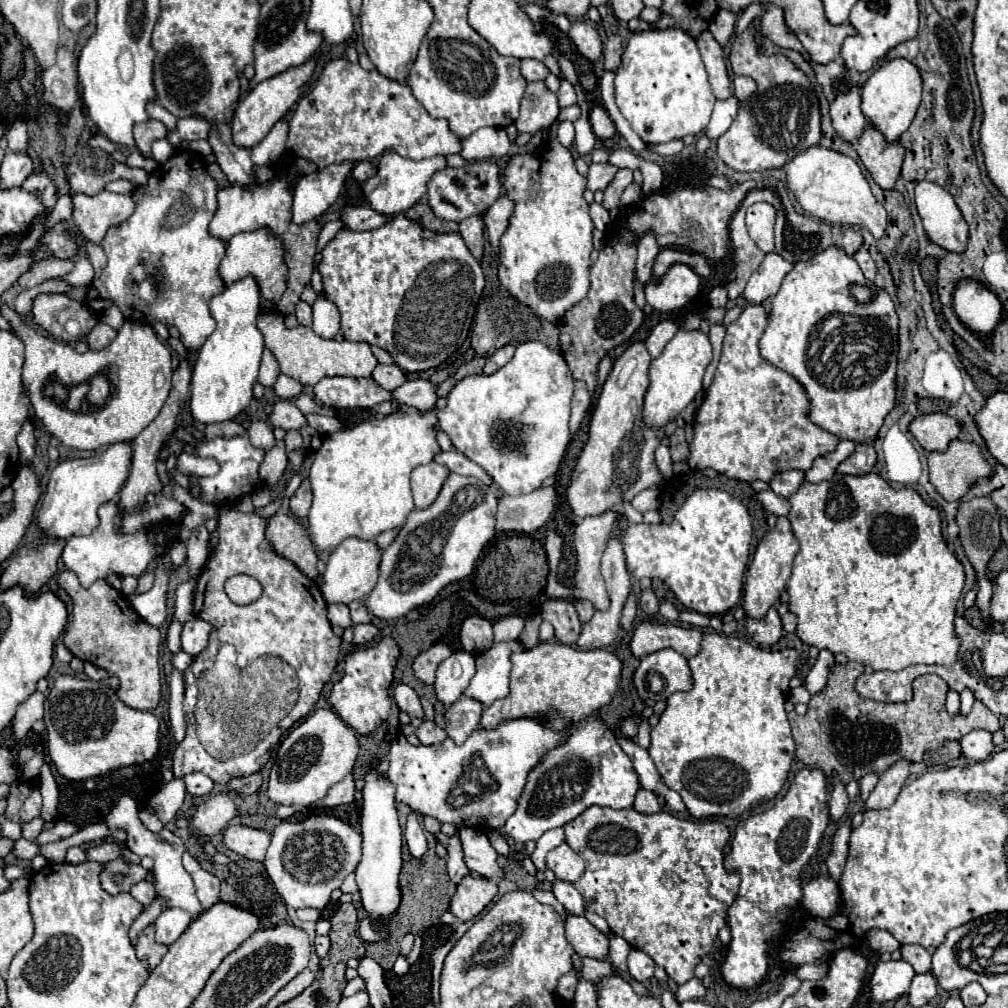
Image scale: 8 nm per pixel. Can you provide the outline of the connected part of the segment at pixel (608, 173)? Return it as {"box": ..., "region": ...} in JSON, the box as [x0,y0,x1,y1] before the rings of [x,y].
{"box":[588,164,618,192],"region":[[[590,164],[590,172],[588,172],[588,190],[596,192],[596,190],[604,190],[616,176],[618,168],[612,164]]]}

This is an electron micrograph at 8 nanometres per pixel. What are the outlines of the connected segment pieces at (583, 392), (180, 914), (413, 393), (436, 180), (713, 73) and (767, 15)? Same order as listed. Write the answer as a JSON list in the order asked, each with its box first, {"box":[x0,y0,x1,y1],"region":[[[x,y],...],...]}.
[{"box":[570,380,591,432],"region":[[[574,380],[574,396],[571,401],[570,432],[576,432],[582,418],[591,407],[591,395],[582,380]]]},{"box":[154,908,192,946],"region":[[[168,908],[168,910],[164,910],[158,916],[158,920],[154,922],[154,926],[156,926],[156,940],[166,944],[166,946],[172,944],[188,928],[190,920],[192,920],[190,912],[186,912],[182,908]]]},{"box":[394,378,438,410],"region":[[[418,378],[418,380],[408,380],[404,386],[394,390],[394,396],[398,402],[404,402],[420,410],[428,410],[436,406],[436,400],[438,400],[436,390],[438,390],[436,384],[432,384],[430,380]]]},{"box":[428,160,500,222],"region":[[[492,160],[470,162],[462,168],[444,168],[436,172],[428,184],[428,204],[434,214],[444,220],[462,222],[466,216],[484,214],[500,198],[500,168]]]},{"box":[696,30,732,100],"region":[[[710,30],[700,32],[700,36],[696,38],[696,44],[698,44],[702,60],[706,64],[706,72],[708,72],[708,80],[712,84],[714,96],[718,100],[730,98],[732,90],[730,90],[730,78],[728,78],[722,46],[714,40],[714,36],[712,36]]]},{"box":[762,6,806,56],"region":[[[768,6],[768,10],[764,12],[762,16],[762,34],[772,38],[778,46],[782,48],[792,48],[792,50],[798,50],[806,56],[806,48],[802,46],[802,42],[798,40],[798,36],[786,26],[786,20],[784,20],[784,12],[776,6]]]}]

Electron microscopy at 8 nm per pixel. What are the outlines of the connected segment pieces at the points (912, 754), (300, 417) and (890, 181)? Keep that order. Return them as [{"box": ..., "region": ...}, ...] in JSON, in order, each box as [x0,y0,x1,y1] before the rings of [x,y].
[{"box":[788,662,1000,782],"region":[[[858,662],[834,664],[828,672],[824,690],[812,696],[808,704],[810,710],[804,716],[798,716],[796,712],[788,714],[792,738],[796,742],[796,758],[806,766],[824,770],[828,778],[832,772],[838,772],[844,782],[858,780],[868,772],[882,774],[890,766],[890,746],[892,764],[900,758],[920,762],[926,750],[942,746],[944,740],[960,740],[976,728],[988,732],[1000,728],[996,714],[992,714],[980,700],[974,702],[968,716],[950,716],[946,712],[946,682],[938,674],[926,674],[922,680],[916,680],[916,692],[910,702],[888,704],[862,698],[856,692],[854,682],[862,672],[864,666]]]},{"box":[268,400,308,430],"region":[[[278,400],[268,420],[274,428],[284,428],[284,430],[302,430],[308,424],[306,416],[290,400]]]},{"box":[856,124,906,190],"region":[[[870,124],[856,140],[856,150],[860,154],[860,162],[866,166],[876,184],[886,190],[894,188],[906,148],[900,146],[900,142],[888,142],[884,134]]]}]

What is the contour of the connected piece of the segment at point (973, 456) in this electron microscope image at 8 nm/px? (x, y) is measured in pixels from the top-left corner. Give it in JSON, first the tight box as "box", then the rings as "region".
{"box":[930,440,994,500],"region":[[[952,440],[946,452],[930,452],[930,482],[946,500],[960,500],[974,482],[994,476],[980,446],[974,442]]]}

